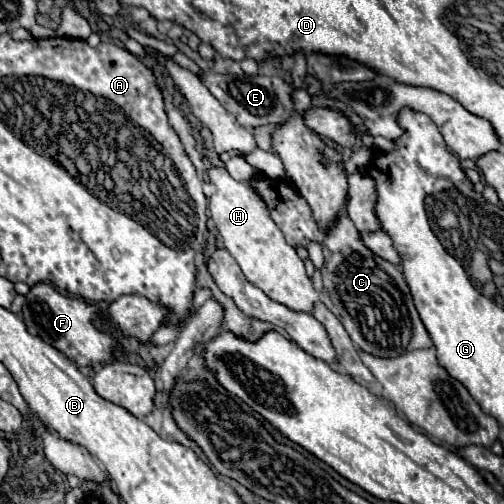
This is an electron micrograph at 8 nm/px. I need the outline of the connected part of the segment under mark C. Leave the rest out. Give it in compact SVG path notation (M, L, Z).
M346 213L340 215L340 219L336 219L334 229L324 239L324 257L326 257L326 263L322 267L324 291L320 293L320 301L342 321L354 345L358 345L362 351L372 353L376 357L398 357L414 349L432 347L432 339L412 303L412 295L402 271L396 265L388 263L386 259L380 259L378 255L374 255L362 243L358 229L354 227L354 223L348 219Z

